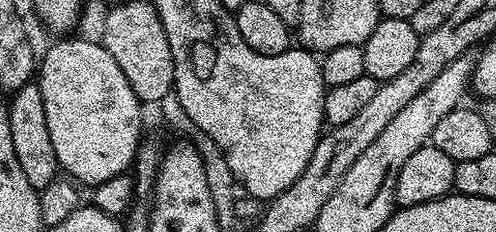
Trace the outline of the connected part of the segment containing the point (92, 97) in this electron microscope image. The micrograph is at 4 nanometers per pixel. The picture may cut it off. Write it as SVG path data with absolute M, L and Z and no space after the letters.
M62 36L59 42L54 42L46 50L46 55L41 55L40 65L36 70L36 85L40 88L40 92L44 96L44 116L48 116L48 137L52 140L52 148L56 151L56 160L59 167L63 171L66 170L71 179L75 183L83 184L87 182L90 188L99 186L104 180L112 180L112 176L120 176L127 173L134 165L134 159L138 156L138 147L144 141L142 135L142 110L143 103L138 101L136 92L132 92L132 84L128 84L128 80L124 80L124 72L120 72L120 64L116 64L116 60L112 60L112 56L107 52L101 44L101 41L94 40L89 42L86 38L70 38L74 36Z

